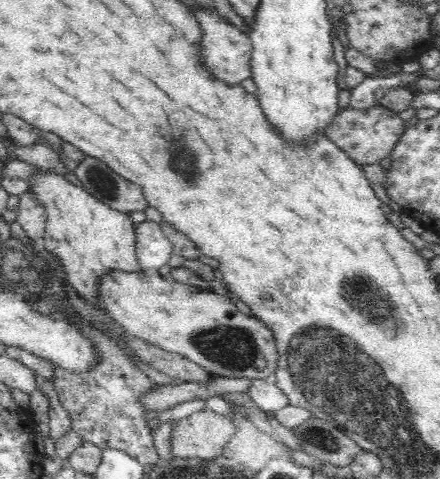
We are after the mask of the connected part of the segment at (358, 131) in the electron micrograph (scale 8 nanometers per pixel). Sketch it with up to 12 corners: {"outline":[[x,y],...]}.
{"outline":[[346,106],[332,140],[359,165],[392,155],[404,135],[394,110]]}

